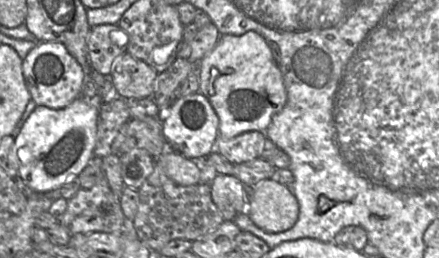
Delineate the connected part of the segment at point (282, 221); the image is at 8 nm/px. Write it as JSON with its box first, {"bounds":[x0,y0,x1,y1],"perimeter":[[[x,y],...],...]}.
{"bounds":[247,179,299,233],"perimeter":[[[270,179],[254,185],[254,196],[247,205],[247,213],[259,228],[268,233],[280,233],[291,229],[299,217],[299,203],[291,189]]]}

